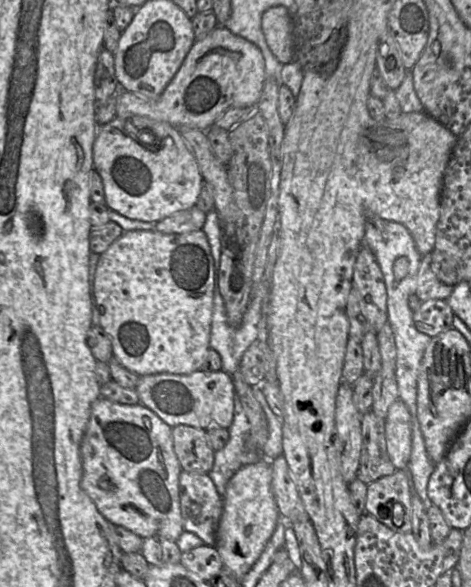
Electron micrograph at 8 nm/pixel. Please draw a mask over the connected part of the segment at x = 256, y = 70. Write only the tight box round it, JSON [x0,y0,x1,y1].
[115,25,266,131]

